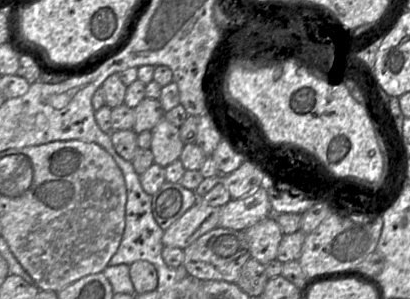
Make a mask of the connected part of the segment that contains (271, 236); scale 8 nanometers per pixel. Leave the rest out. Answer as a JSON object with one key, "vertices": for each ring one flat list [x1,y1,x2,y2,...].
{"vertices":[[273,215,260,220,243,232,251,258,263,265,276,259,283,233]]}

